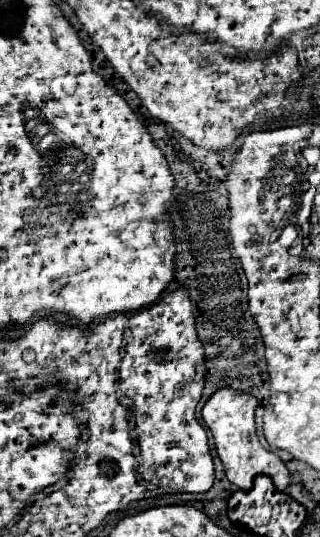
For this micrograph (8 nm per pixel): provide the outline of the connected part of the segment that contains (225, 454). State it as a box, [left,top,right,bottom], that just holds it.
[203,387,291,491]

